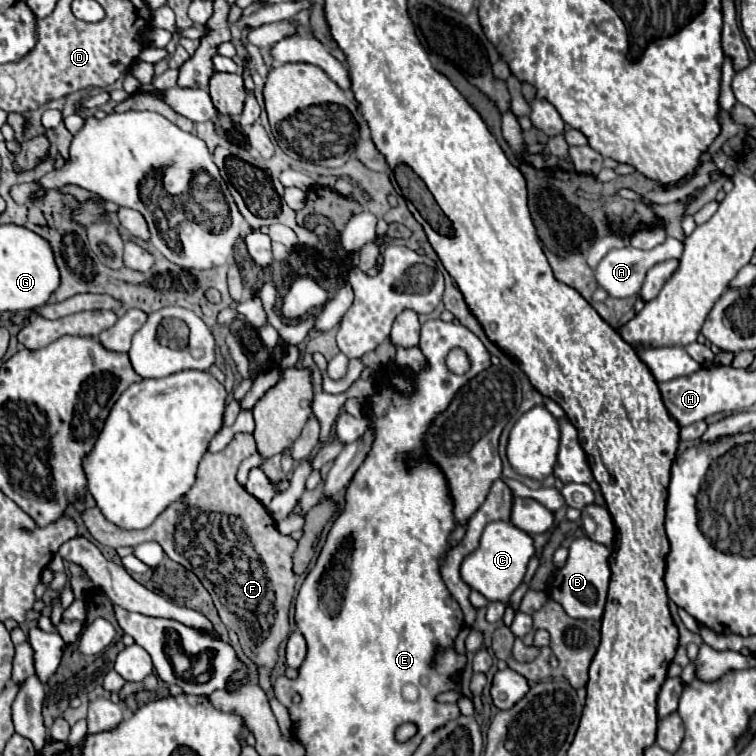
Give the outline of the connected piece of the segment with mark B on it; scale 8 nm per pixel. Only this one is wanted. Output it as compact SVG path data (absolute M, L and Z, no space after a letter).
M582 536L570 544L568 560L562 568L554 572L548 594L564 608L568 616L580 620L600 620L604 614L608 582L610 582L610 550L604 544L598 544L588 536Z

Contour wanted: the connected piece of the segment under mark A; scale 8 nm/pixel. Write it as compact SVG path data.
M668 238L664 244L652 248L652 250L640 250L640 248L632 248L632 246L626 246L624 250L610 250L598 264L598 268L594 270L594 278L598 282L600 288L604 288L608 292L608 296L612 298L628 298L628 296L634 296L640 292L642 288L642 282L646 278L646 272L658 264L658 262L664 262L664 260L670 260L670 258L680 258L684 250L684 244L676 238Z

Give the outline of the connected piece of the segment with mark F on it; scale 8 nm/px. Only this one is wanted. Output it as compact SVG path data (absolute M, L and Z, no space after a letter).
M236 434L234 440L222 450L222 452L206 452L202 458L202 464L198 466L198 480L192 486L184 498L172 502L168 510L164 510L152 526L144 530L122 530L114 524L110 524L102 512L94 508L86 508L82 512L82 520L88 528L88 532L104 546L138 546L142 542L156 540L164 552L168 554L170 560L174 562L188 562L186 566L192 568L192 572L200 578L204 588L208 588L214 606L220 614L220 620L224 622L226 628L234 630L238 634L240 646L246 656L256 658L256 672L258 672L258 682L262 688L270 688L270 674L278 662L278 646L288 638L290 634L290 604L294 596L294 586L296 586L296 574L292 570L292 554L298 546L298 542L292 536L282 536L274 524L274 518L268 514L266 506L254 498L238 480L236 472L238 466L242 464L244 458L252 456L256 452L256 442L252 434Z

